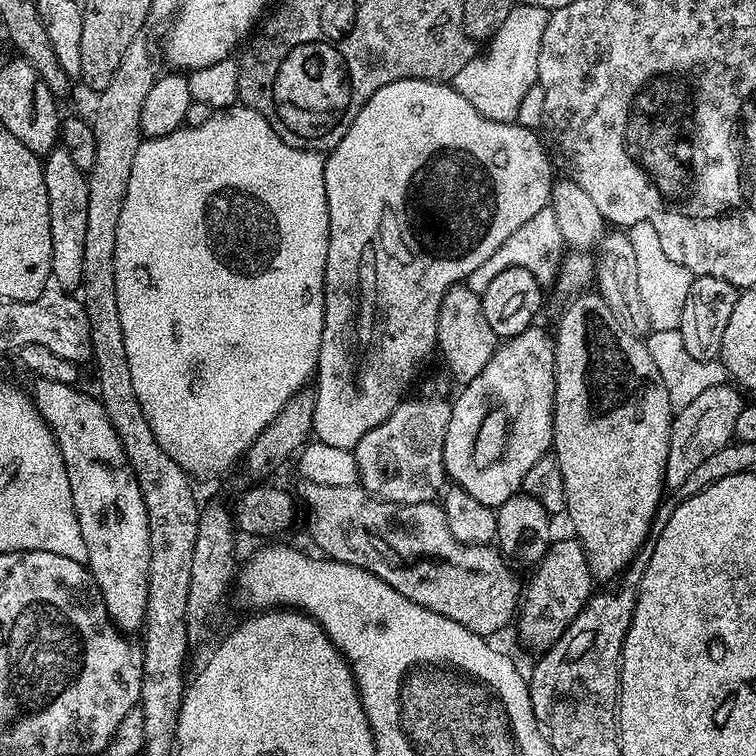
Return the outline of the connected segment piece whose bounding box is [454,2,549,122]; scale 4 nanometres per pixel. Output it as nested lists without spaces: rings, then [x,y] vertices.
[[[517,3],[510,10],[510,18],[502,22],[490,43],[485,56],[473,55],[462,70],[458,70],[454,86],[478,114],[498,122],[515,121],[518,106],[526,98],[526,90],[538,83],[538,50],[542,46],[542,34],[548,25],[549,9]]]

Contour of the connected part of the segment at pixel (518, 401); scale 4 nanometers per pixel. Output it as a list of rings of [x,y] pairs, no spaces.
[[[533,326],[522,330],[522,334],[517,336],[509,336],[503,342],[500,342],[494,350],[493,357],[490,362],[486,363],[482,372],[469,384],[463,385],[459,389],[460,397],[451,401],[452,413],[450,414],[450,422],[446,430],[446,442],[444,443],[444,471],[447,479],[451,481],[457,488],[461,488],[470,494],[474,499],[484,507],[493,510],[499,508],[502,502],[506,502],[506,498],[517,495],[524,487],[524,479],[530,471],[530,466],[534,466],[534,462],[538,462],[538,458],[549,455],[552,447],[552,407],[554,406],[554,386],[556,385],[556,345],[553,337],[548,336],[539,326]]]

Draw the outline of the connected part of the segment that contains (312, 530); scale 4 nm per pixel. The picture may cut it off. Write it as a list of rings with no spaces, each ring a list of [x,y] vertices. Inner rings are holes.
[[[305,483],[303,487],[304,504],[308,507],[308,532],[312,535],[313,542],[321,548],[319,551],[327,559],[346,562],[350,566],[358,566],[362,570],[382,578],[382,582],[386,582],[394,590],[398,590],[398,594],[410,598],[410,602],[414,602],[418,606],[426,606],[426,610],[434,610],[434,614],[442,614],[446,618],[466,626],[466,630],[470,630],[479,636],[492,638],[495,632],[500,632],[508,623],[510,625],[513,623],[514,617],[518,612],[518,605],[522,600],[522,580],[520,582],[519,578],[512,573],[513,565],[505,559],[499,547],[487,544],[464,544],[462,541],[456,540],[454,534],[450,532],[450,528],[447,526],[446,514],[439,503],[395,504],[389,500],[380,500],[376,496],[372,496],[365,488],[359,486],[318,486],[317,484]]]

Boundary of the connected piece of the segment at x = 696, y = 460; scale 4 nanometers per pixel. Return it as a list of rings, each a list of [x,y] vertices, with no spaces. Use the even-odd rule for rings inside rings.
[[[719,384],[717,387],[704,390],[690,402],[689,406],[675,413],[664,467],[664,481],[669,489],[673,490],[681,486],[689,474],[705,459],[733,441],[734,425],[746,403],[738,391],[740,390],[733,385]]]

